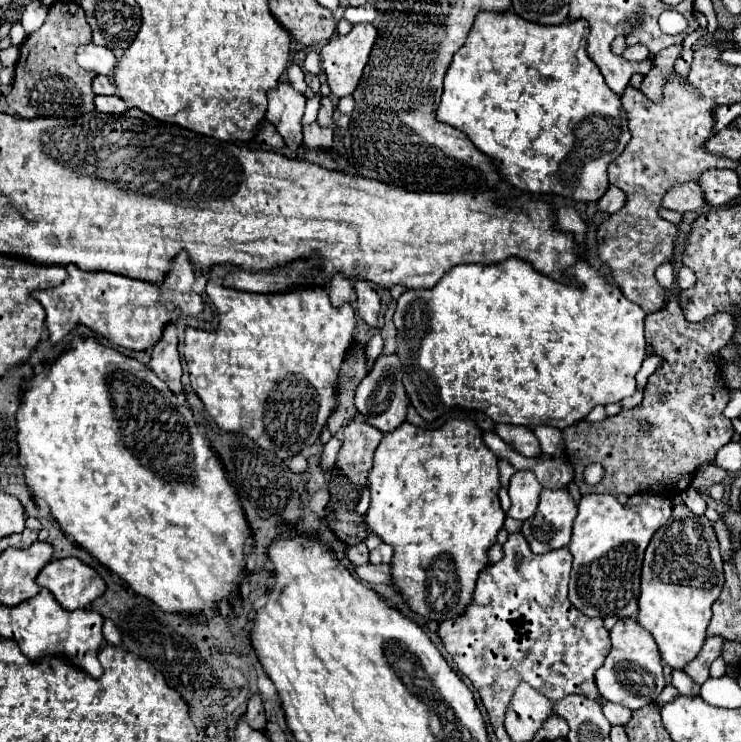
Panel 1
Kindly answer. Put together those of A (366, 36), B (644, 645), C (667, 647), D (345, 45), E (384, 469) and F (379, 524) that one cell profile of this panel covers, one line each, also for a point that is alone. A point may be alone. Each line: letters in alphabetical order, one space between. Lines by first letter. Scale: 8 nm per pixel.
A D
B
C
E F

